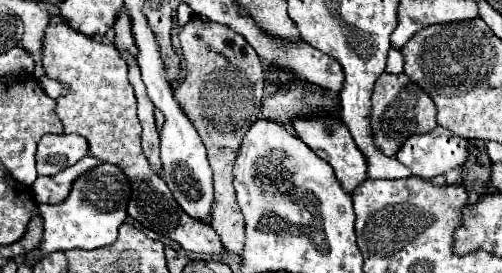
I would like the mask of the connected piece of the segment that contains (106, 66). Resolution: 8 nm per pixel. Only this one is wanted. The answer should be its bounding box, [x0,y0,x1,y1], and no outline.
[42,21,224,255]

